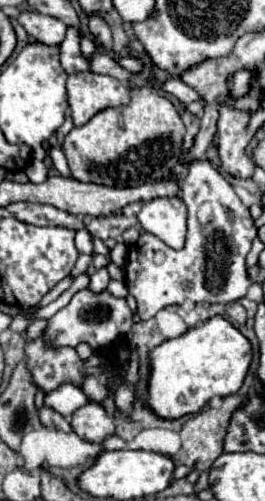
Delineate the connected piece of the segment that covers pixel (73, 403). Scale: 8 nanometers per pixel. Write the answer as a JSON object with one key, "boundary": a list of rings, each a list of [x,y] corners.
{"boundary":[[[65,383],[65,385],[57,387],[57,389],[53,389],[45,397],[45,405],[51,407],[51,409],[55,409],[55,411],[59,411],[63,417],[71,415],[75,409],[83,407],[85,403],[87,403],[87,397],[73,383]]]}

